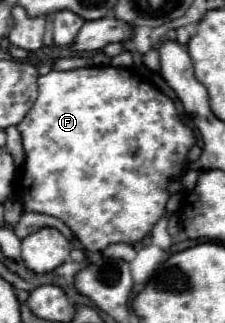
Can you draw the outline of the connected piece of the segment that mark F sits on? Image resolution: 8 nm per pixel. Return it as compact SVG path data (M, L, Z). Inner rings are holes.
M91 66L91 68L79 68L79 70L67 70L67 72L53 70L45 76L39 76L39 96L37 96L35 104L31 106L27 118L23 118L23 122L19 122L19 126L17 126L21 136L23 136L23 148L25 148L25 164L23 164L21 182L19 182L19 188L21 188L19 196L23 200L25 212L43 212L43 214L49 214L49 216L63 220L73 230L73 234L79 238L83 248L91 250L91 252L103 250L111 242L137 244L139 240L143 240L143 236L165 214L165 204L169 200L169 192L167 192L169 178L183 168L185 156L187 156L189 148L195 144L193 130L187 128L179 120L179 114L177 114L173 100L169 100L163 92L159 92L147 80L141 80L135 76L137 74L133 70L115 68L115 66L99 66L99 68Z

